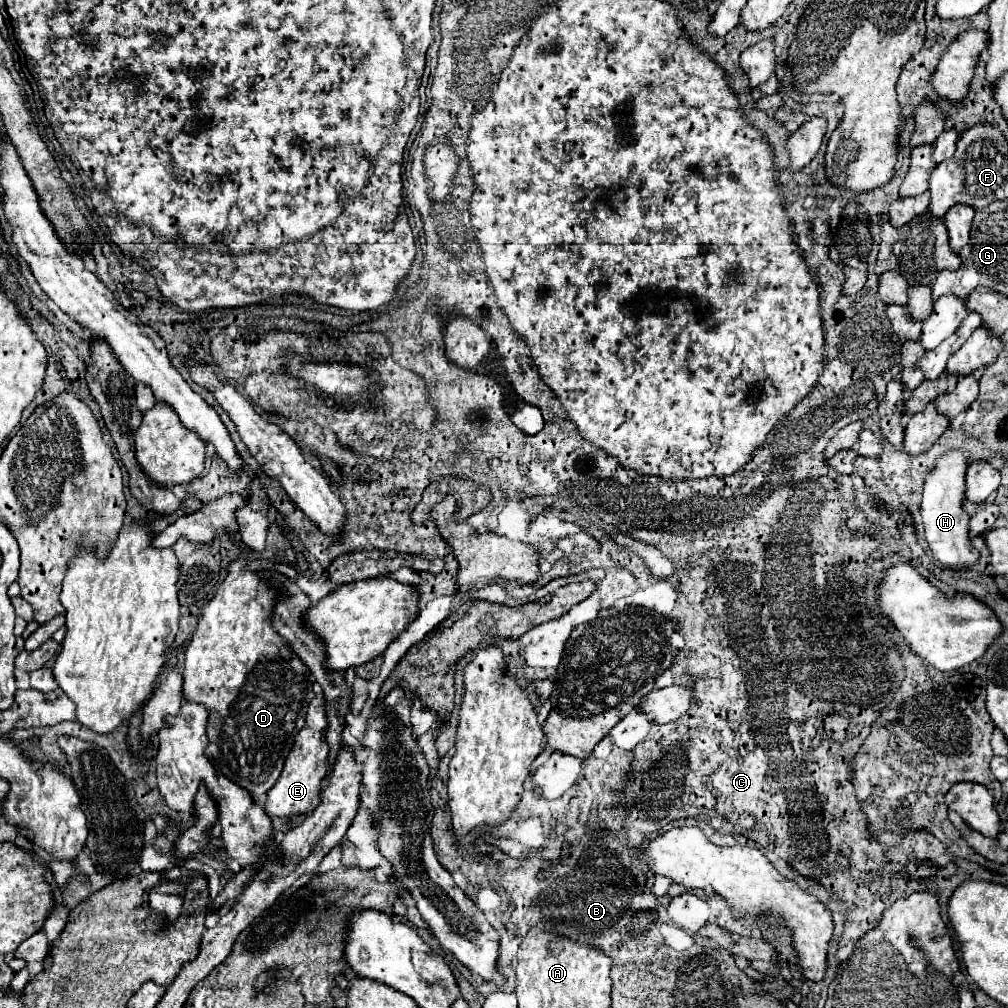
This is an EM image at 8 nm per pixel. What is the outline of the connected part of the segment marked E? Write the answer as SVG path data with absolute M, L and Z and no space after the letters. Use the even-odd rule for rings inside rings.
M316 695L308 705L308 717L302 731L296 735L296 741L286 757L284 771L276 785L266 793L264 809L270 817L300 817L316 809L320 803L322 779L328 773L328 743L324 739L324 729L328 727L328 713L326 713L326 699L324 695Z

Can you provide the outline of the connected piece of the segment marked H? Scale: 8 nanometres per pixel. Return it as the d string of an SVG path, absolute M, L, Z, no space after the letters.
M948 451L936 459L932 471L924 479L924 497L922 497L922 521L924 535L934 553L934 557L950 569L968 569L978 559L978 549L970 541L970 515L962 509L964 491L966 491L966 469L970 463L968 451Z

